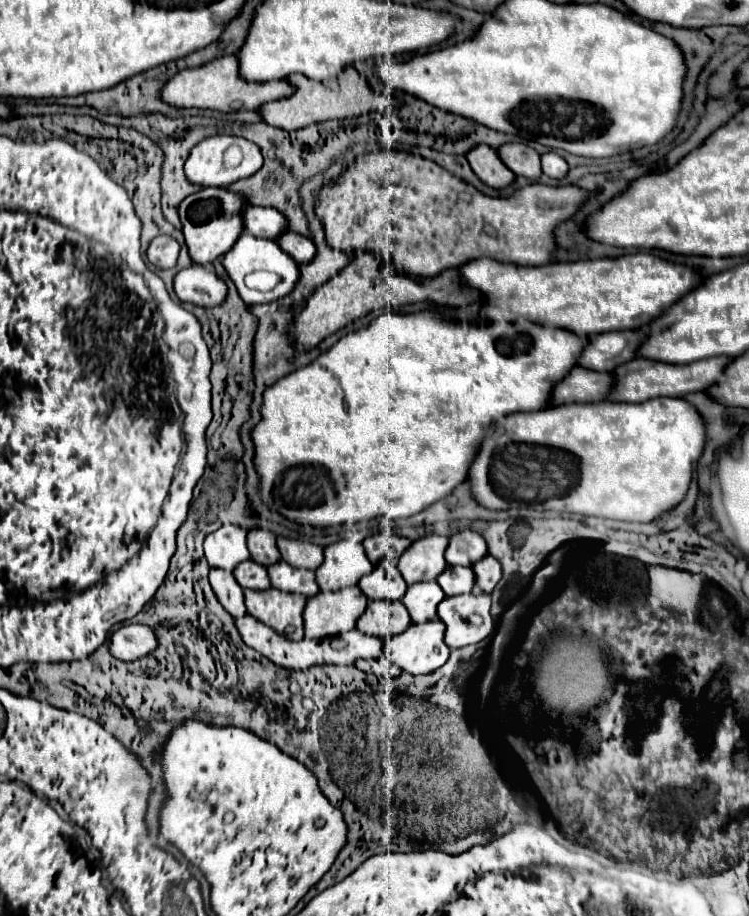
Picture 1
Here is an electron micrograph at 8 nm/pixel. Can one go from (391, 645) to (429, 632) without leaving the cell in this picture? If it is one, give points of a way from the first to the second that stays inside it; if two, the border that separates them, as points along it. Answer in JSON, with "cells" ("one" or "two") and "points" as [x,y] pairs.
{"cells":"one","points":[[412,647]]}

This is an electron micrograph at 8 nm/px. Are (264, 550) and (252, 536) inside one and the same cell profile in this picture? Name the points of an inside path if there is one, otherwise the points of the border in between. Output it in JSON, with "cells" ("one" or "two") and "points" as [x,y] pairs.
{"cells":"one","points":[[266,544]]}

